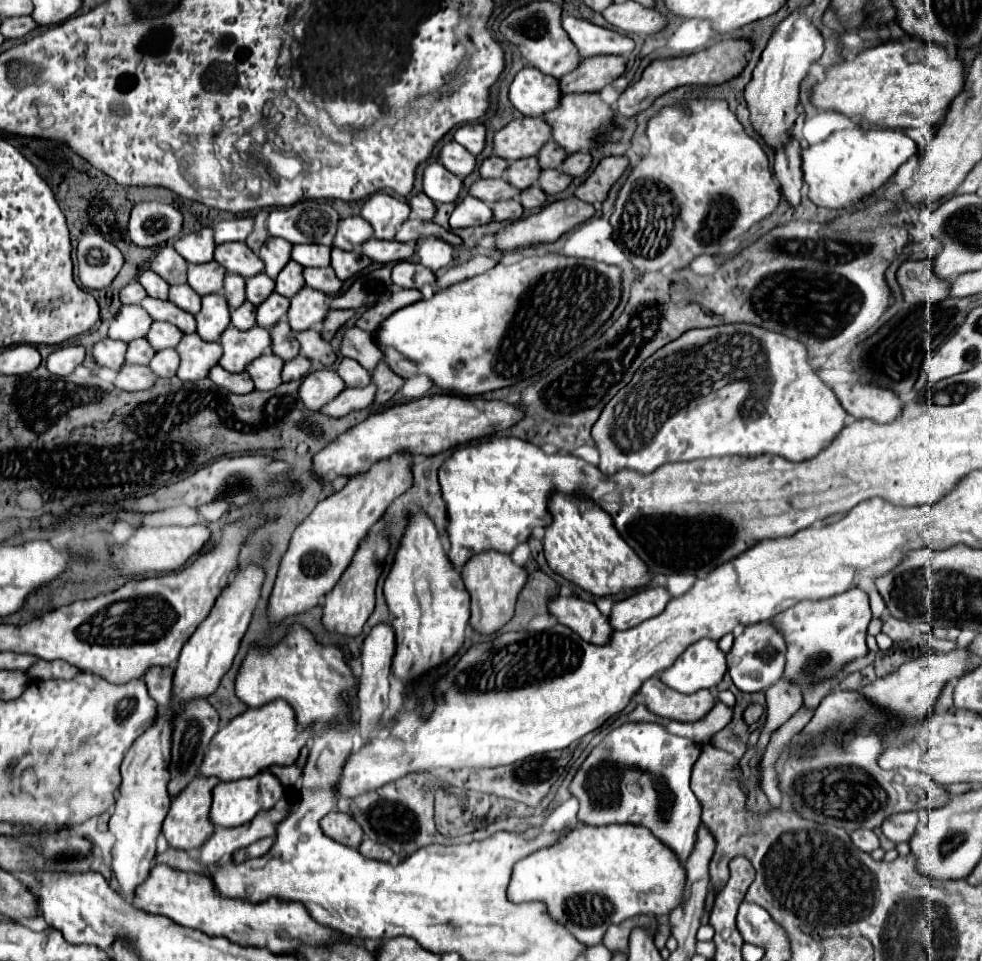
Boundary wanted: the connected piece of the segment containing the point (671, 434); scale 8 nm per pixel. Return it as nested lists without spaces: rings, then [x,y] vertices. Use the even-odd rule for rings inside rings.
[[[725,323],[719,327],[691,329],[691,331],[683,333],[679,339],[675,339],[675,341],[667,343],[665,347],[661,347],[659,351],[655,351],[649,359],[645,359],[643,365],[633,375],[633,379],[629,381],[629,385],[623,387],[605,405],[601,417],[593,425],[591,435],[593,435],[593,441],[599,449],[599,453],[601,453],[599,469],[605,475],[613,475],[613,473],[617,473],[617,469],[633,469],[633,471],[647,475],[647,473],[655,471],[659,465],[675,463],[675,461],[693,461],[693,459],[701,459],[701,457],[727,457],[727,455],[733,457],[733,455],[737,455],[737,457],[749,457],[751,459],[751,457],[771,453],[771,455],[785,457],[789,461],[805,461],[805,459],[813,457],[815,453],[819,453],[821,449],[825,449],[837,437],[837,433],[843,429],[845,415],[847,413],[841,407],[841,403],[837,401],[833,389],[823,383],[823,379],[819,377],[815,367],[809,363],[807,347],[803,347],[803,343],[799,343],[795,339],[787,339],[787,335],[779,335],[779,333],[771,333],[767,329],[755,327],[751,323]],[[703,385],[709,385],[709,395],[703,393]]]

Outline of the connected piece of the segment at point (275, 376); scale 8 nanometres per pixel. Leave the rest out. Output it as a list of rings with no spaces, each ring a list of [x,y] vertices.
[[[263,353],[259,359],[253,359],[245,367],[245,373],[253,379],[255,389],[271,391],[281,385],[281,367],[283,361],[279,357],[275,357],[273,353]]]

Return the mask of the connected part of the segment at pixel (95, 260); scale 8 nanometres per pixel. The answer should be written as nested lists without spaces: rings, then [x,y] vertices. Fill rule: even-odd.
[[[85,235],[77,245],[79,281],[87,289],[107,287],[123,265],[121,251],[101,235]]]

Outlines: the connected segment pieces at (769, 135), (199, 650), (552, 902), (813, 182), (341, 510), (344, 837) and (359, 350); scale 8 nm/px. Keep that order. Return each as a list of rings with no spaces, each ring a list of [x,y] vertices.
[[[803,5],[797,7],[775,27],[761,55],[761,61],[753,71],[753,79],[745,87],[745,99],[751,111],[753,127],[763,135],[767,145],[771,145],[773,149],[781,143],[785,145],[791,137],[791,129],[797,119],[799,83],[807,77],[809,67],[823,55],[823,49],[823,37],[819,29],[813,25],[813,19],[805,13]]]
[[[249,563],[245,569],[239,569],[233,577],[233,581],[221,591],[217,597],[209,617],[197,627],[197,631],[191,635],[191,639],[183,645],[177,667],[175,667],[175,699],[179,705],[185,699],[195,697],[209,697],[221,683],[221,677],[229,671],[233,657],[239,651],[241,639],[253,619],[255,607],[261,599],[261,587],[265,581],[265,569],[257,563]]]
[[[577,825],[569,829],[555,845],[543,847],[515,863],[511,883],[507,887],[507,897],[513,903],[545,903],[551,919],[567,927],[567,931],[571,931],[579,943],[597,945],[601,943],[607,927],[613,923],[621,923],[635,915],[661,915],[675,909],[683,895],[683,883],[685,873],[679,859],[669,851],[669,847],[655,839],[649,829],[641,825]]]
[[[865,121],[863,127],[837,129],[825,141],[801,149],[803,179],[809,185],[809,199],[815,205],[827,209],[855,205],[865,195],[881,187],[911,155],[917,153],[915,141],[909,139],[903,131]]]
[[[393,455],[387,461],[375,463],[365,475],[351,477],[341,491],[317,503],[307,519],[295,529],[279,565],[267,605],[267,621],[271,625],[317,607],[319,599],[337,585],[369,529],[383,517],[389,503],[411,487],[411,463],[413,459],[407,455]]]
[[[331,811],[321,819],[321,829],[327,837],[357,849],[361,839],[363,839],[363,831],[359,827],[359,823],[355,823],[355,819],[347,813],[341,811]]]
[[[359,327],[345,329],[339,345],[339,353],[359,361],[369,371],[373,371],[375,365],[381,361],[381,351],[377,349],[373,335],[367,331],[361,331]]]

